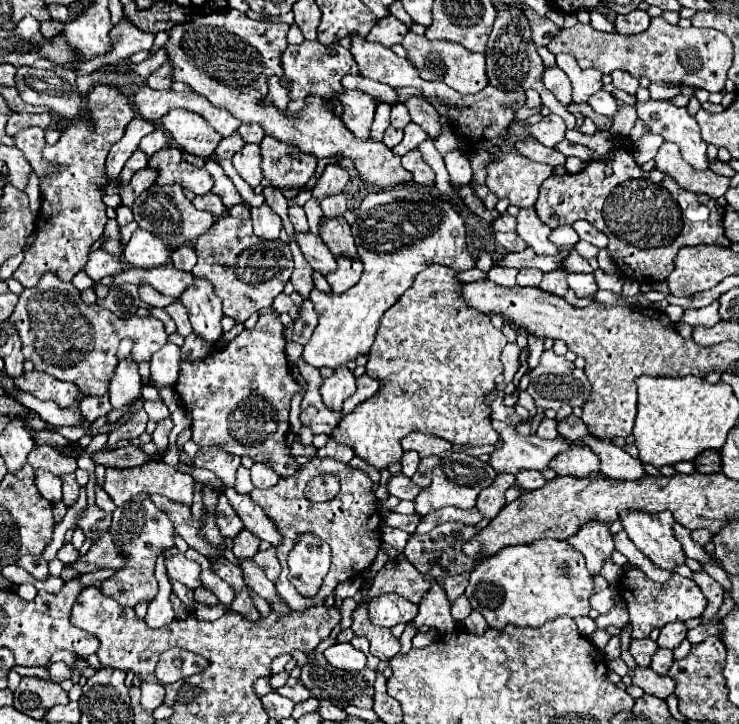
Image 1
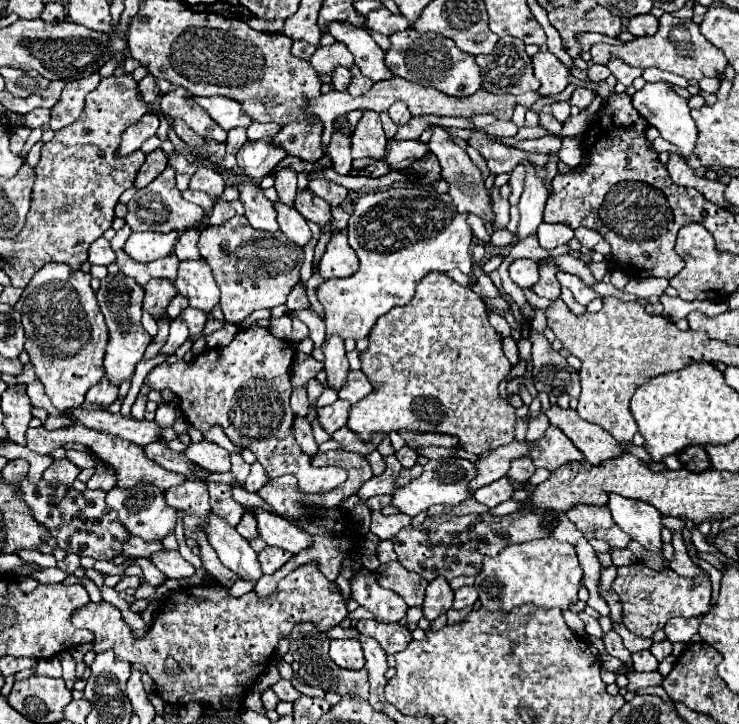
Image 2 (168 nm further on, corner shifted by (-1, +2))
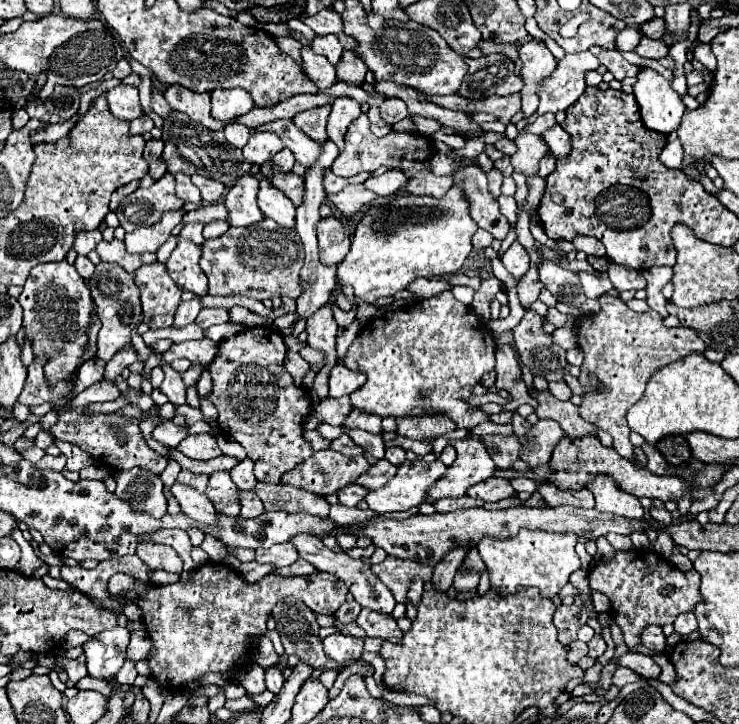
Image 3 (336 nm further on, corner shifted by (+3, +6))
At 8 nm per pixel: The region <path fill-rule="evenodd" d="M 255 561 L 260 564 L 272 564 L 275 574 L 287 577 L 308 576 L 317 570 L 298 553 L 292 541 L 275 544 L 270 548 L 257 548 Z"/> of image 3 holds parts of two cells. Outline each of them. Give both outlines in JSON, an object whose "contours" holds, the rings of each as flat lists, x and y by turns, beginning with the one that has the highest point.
{"contours":[[[292,541,283,544,275,544,270,548,257,548,255,561,260,564,272,564,274,567,290,566,300,559,298,550]],[[300,557,296,560,295,564,290,564,290,566,275,567,275,574,287,577,298,577,298,576,308,576,309,574,314,574,317,570,313,569,312,564,306,562]]]}

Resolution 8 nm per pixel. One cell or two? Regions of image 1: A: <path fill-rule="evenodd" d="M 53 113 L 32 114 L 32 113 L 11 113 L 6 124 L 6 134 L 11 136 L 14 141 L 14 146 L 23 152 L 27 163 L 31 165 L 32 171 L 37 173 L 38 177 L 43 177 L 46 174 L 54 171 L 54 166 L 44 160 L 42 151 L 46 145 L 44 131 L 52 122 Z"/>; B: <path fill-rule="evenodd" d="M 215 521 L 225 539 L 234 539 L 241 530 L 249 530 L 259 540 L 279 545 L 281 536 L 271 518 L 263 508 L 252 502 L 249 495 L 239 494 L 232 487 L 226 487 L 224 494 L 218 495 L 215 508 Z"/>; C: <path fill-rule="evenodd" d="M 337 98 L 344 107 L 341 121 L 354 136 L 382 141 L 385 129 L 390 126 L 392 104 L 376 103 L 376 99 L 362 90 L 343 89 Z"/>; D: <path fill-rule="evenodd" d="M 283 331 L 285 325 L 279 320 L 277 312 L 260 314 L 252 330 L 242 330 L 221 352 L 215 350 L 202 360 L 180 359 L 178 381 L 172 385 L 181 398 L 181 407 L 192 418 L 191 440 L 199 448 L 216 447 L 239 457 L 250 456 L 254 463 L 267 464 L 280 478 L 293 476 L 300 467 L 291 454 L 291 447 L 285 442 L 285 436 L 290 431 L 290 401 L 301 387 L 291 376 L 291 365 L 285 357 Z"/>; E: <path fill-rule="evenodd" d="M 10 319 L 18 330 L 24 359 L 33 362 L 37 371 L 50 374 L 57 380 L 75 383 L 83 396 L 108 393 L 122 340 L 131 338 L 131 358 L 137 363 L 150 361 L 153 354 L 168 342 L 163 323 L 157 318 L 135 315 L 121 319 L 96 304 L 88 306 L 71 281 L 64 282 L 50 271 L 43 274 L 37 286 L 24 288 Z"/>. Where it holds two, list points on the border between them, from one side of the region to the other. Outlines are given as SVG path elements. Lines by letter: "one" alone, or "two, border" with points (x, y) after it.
A: two, border (44, 130), (41, 127), (29, 126), (11, 136)
B: two, border (224, 494), (234, 511), (244, 528)
C: two, border (377, 103), (369, 127), (370, 137)
D: one
E: one

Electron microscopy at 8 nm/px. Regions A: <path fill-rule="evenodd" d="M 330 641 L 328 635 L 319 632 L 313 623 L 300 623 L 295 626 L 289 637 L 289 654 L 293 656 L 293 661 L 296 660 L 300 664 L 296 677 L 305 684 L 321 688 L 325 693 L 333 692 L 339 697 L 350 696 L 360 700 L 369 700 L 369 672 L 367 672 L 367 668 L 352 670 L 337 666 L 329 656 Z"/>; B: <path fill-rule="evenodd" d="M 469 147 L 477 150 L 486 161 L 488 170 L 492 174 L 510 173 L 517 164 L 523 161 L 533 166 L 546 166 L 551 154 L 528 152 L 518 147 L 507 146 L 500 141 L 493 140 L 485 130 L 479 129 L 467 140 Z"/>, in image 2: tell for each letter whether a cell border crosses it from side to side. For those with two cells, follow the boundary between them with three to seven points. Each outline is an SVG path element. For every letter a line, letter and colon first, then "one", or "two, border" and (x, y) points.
A: one
B: one

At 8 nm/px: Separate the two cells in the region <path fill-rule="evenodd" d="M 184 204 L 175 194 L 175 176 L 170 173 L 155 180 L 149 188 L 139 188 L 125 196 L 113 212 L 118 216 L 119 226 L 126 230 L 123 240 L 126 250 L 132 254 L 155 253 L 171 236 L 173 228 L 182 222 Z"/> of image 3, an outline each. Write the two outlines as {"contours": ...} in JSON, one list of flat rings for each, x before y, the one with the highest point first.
{"contours":[[[164,174,149,188,139,188,125,196,114,209,118,221,126,233,143,226,153,226,162,219,164,213,178,210,185,203,175,194,175,176]],[[183,208,163,214,162,219,153,226,143,226,126,233,125,248,132,254,155,253,171,236,173,228,182,222]]]}

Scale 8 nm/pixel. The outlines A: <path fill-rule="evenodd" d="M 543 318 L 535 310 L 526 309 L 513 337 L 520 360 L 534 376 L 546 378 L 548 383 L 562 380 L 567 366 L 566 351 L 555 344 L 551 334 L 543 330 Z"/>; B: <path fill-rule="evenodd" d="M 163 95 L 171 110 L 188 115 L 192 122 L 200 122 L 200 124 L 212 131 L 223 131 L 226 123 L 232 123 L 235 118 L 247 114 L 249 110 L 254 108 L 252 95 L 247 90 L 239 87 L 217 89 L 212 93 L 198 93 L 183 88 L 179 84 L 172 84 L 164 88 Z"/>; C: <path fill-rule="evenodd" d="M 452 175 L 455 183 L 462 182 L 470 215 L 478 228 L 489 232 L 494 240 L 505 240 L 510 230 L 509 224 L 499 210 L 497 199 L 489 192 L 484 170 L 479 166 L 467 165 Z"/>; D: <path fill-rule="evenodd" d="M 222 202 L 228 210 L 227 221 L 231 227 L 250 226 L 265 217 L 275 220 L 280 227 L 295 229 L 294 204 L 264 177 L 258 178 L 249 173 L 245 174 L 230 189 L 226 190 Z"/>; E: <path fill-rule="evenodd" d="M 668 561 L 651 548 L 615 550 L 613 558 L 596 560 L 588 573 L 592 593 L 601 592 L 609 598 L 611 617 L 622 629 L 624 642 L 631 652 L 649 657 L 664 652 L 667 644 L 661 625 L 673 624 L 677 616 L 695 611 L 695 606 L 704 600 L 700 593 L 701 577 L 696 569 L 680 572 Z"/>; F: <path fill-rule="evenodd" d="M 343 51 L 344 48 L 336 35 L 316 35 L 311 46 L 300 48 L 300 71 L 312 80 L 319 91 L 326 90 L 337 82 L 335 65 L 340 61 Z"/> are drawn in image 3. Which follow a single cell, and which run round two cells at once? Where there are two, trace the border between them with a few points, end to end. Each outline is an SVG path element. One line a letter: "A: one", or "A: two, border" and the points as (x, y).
A: one
B: two, border (211, 93), (210, 113), (224, 124)
C: one
D: two, border (259, 178), (256, 203), (264, 216)
E: two, border (660, 625), (650, 624), (639, 634), (639, 640), (644, 645), (659, 651)
F: two, border (311, 46), (314, 52), (323, 55), (334, 65)

